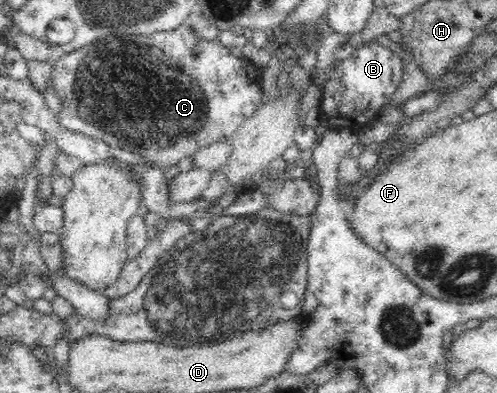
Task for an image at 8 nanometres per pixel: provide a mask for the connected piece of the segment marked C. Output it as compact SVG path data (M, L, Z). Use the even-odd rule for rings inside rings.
M186 21L172 31L150 35L126 35L100 38L86 47L72 51L51 64L52 86L62 100L58 124L62 128L105 141L109 147L119 147L149 159L154 168L172 167L180 159L193 156L212 143L230 138L246 119L262 104L260 80L248 58L233 55L217 38L204 40Z

